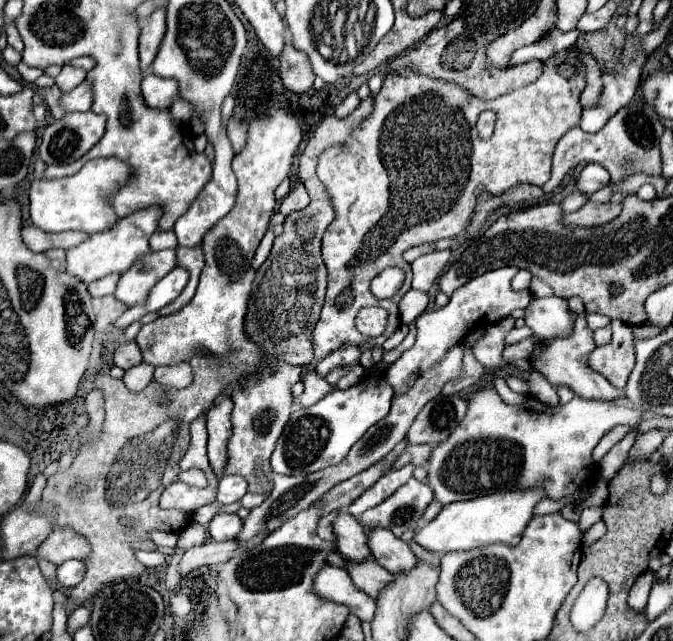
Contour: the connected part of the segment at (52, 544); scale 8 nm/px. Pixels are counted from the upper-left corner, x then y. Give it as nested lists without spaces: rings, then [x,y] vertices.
[[[58,528],[54,530],[38,548],[38,558],[44,558],[54,564],[62,564],[70,558],[86,560],[90,552],[88,540],[72,528]]]

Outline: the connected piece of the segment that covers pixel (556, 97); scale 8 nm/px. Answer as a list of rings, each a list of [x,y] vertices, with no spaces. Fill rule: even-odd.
[[[570,46],[552,54],[552,57],[544,62],[544,72],[536,82],[506,96],[498,96],[494,100],[482,100],[478,96],[468,94],[468,90],[464,90],[458,84],[434,80],[430,76],[420,74],[414,68],[386,74],[382,90],[374,96],[372,114],[366,116],[362,124],[352,130],[344,144],[326,148],[318,158],[318,178],[326,186],[336,218],[332,220],[322,238],[322,258],[328,268],[328,292],[320,320],[312,332],[316,362],[346,344],[384,344],[384,340],[400,326],[398,302],[410,290],[412,282],[412,270],[410,264],[404,262],[402,252],[412,246],[436,242],[440,238],[452,238],[464,232],[472,222],[476,206],[476,188],[480,184],[484,184],[492,196],[500,196],[518,184],[542,186],[548,182],[556,142],[580,122],[582,114],[580,94],[586,86],[586,64],[580,62],[580,52],[582,50],[578,46]],[[560,62],[575,66],[576,78],[562,78],[556,70],[556,64]],[[484,110],[498,112],[494,134],[488,140],[482,140],[476,130],[476,120]],[[388,266],[402,268],[406,272],[406,280],[396,296],[388,300],[378,300],[370,292],[370,282]],[[364,306],[382,306],[388,312],[388,324],[382,336],[358,338],[354,318]]]

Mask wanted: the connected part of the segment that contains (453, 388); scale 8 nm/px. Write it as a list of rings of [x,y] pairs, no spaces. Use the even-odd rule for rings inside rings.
[[[469,344],[467,348],[464,348],[464,357],[463,357],[463,374],[460,378],[452,380],[451,383],[446,383],[441,391],[441,394],[444,396],[452,396],[463,389],[476,384],[480,380],[480,376],[484,374],[484,366],[474,358],[472,352],[473,344]]]

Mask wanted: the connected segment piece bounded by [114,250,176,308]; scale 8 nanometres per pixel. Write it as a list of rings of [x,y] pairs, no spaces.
[[[160,250],[138,260],[128,272],[122,274],[114,296],[128,308],[144,304],[150,288],[176,266],[176,250]]]

